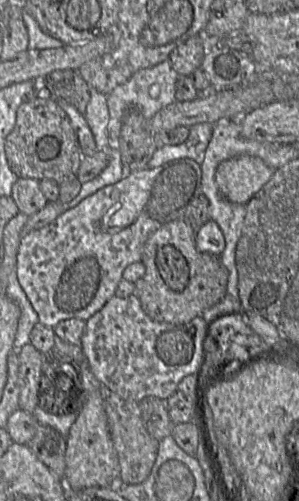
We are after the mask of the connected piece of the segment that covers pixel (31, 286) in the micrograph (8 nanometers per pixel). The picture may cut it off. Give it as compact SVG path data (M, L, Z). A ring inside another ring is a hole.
M187 157L169 161L155 168L133 171L126 178L99 189L94 194L84 198L77 206L65 210L54 221L46 226L24 234L21 238L17 254L17 278L21 288L37 313L39 322L54 329L54 327L62 320L77 318L86 321L99 311L105 303L115 295L125 268L131 263L141 261L144 245L150 235L162 225L176 219L184 218L188 206L202 193L201 183L201 164L195 159Z

